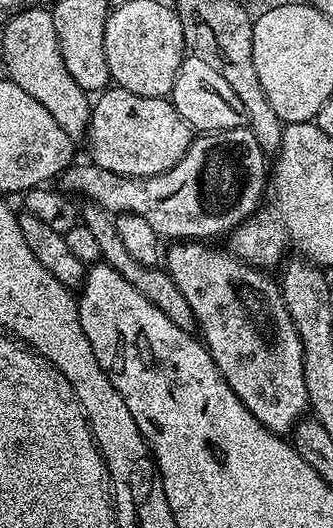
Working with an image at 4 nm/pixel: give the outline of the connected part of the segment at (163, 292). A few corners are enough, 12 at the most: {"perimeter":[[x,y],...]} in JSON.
{"perimeter":[[82,203],[81,226],[100,259],[177,328],[194,331],[189,300],[166,269],[140,264],[117,236],[116,215]]}

